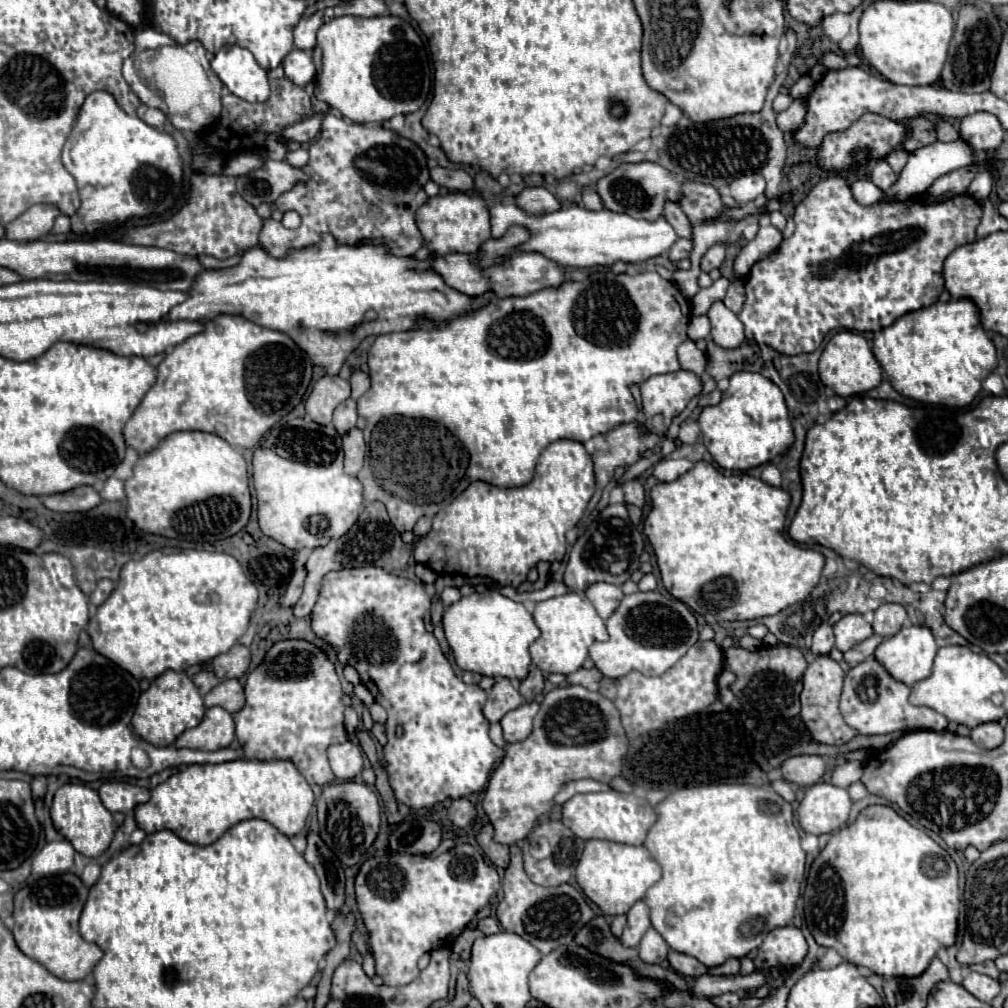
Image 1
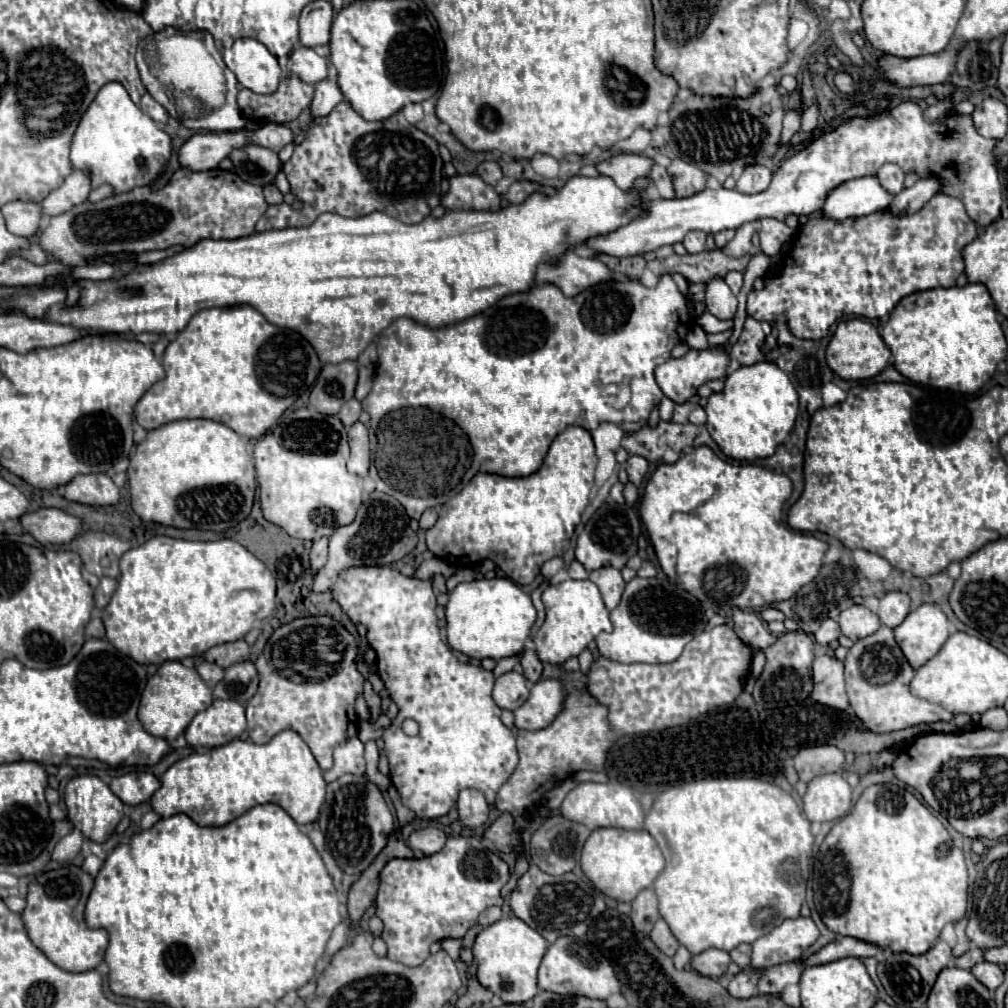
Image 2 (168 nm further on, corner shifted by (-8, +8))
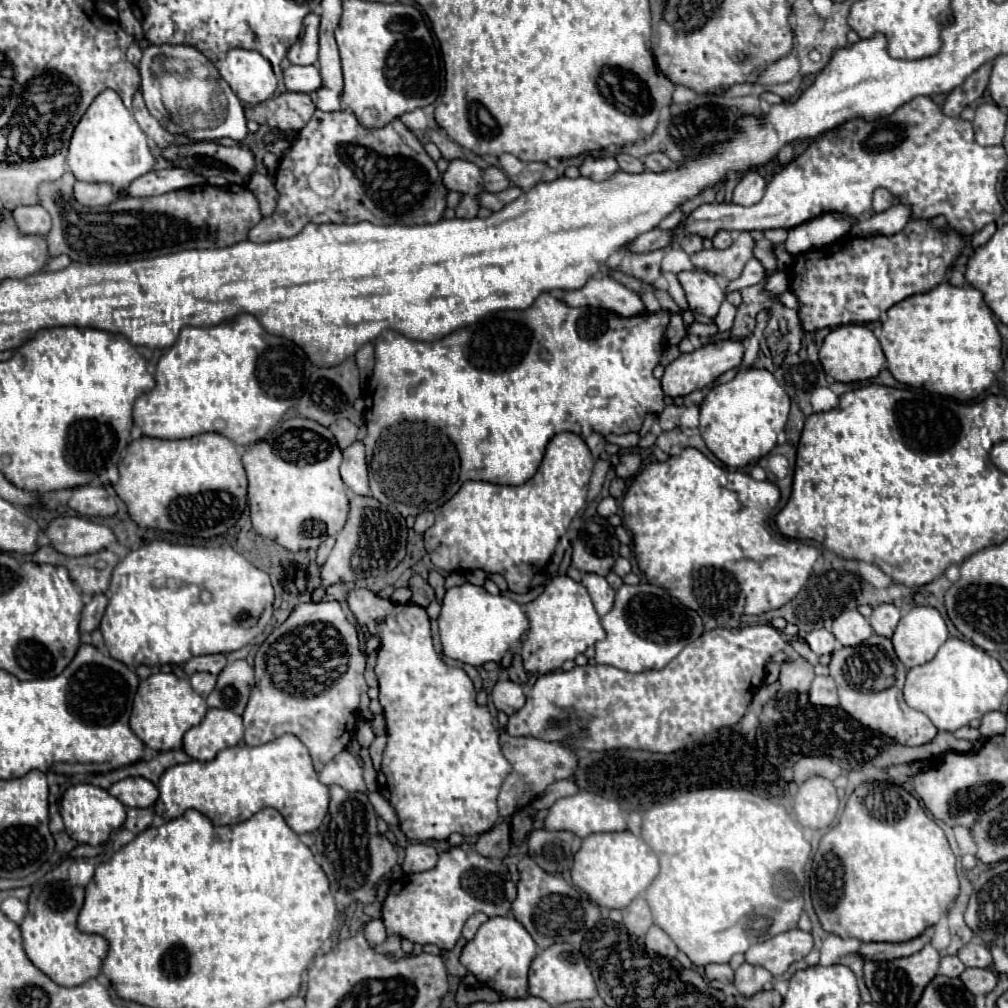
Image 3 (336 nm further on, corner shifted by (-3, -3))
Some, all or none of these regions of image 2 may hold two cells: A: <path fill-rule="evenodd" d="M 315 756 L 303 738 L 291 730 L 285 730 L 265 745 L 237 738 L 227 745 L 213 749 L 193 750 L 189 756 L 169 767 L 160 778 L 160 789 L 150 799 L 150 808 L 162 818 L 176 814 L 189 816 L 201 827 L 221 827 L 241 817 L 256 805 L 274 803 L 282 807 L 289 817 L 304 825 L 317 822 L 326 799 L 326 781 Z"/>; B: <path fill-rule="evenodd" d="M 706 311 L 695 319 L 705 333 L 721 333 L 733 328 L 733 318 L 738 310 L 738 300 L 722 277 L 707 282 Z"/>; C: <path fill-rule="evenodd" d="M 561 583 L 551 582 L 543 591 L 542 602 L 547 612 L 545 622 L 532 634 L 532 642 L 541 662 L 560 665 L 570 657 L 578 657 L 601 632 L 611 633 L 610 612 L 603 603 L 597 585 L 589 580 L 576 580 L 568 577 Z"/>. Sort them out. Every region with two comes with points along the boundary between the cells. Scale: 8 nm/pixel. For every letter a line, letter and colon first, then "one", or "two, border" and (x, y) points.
A: one
B: two, border (706, 311), (709, 310), (723, 320), (732, 320)
C: one

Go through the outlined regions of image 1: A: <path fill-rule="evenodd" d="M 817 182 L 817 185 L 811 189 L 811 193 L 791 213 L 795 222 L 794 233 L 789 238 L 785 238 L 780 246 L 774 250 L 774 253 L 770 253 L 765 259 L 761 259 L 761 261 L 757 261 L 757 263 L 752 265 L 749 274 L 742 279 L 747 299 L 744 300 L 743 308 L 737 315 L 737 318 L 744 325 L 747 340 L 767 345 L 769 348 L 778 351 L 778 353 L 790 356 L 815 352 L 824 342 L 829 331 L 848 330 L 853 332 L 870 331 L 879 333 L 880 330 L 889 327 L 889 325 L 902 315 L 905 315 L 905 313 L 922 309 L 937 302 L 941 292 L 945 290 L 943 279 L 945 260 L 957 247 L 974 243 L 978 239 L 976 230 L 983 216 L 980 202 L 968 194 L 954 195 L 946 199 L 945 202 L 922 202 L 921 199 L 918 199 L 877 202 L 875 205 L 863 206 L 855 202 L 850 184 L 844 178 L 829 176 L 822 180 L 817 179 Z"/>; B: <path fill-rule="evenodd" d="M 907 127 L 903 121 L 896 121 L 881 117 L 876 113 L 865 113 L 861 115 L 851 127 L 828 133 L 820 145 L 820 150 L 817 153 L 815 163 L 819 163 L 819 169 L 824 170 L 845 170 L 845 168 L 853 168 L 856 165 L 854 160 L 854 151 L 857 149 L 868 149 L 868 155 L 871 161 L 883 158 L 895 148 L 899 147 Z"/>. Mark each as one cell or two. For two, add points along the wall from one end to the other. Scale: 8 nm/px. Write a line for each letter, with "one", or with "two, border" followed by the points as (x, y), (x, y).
A: one
B: one

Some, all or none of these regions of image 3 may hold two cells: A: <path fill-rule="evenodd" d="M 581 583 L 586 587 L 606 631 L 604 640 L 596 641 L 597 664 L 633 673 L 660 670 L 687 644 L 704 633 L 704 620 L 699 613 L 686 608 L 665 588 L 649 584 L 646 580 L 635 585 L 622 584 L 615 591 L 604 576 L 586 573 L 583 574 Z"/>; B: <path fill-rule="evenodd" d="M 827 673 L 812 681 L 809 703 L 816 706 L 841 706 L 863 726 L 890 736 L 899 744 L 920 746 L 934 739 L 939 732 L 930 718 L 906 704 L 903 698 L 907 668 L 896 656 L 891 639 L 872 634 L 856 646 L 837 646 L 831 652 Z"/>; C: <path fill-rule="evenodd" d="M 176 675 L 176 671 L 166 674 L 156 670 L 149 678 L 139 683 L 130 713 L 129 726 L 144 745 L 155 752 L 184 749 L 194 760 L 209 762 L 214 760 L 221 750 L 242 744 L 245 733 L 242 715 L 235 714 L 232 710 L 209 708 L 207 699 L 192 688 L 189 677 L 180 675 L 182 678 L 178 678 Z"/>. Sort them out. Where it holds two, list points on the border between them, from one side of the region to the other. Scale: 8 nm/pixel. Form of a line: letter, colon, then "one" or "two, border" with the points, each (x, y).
A: two, border (615, 591), (613, 603), (603, 617)
B: two, border (827, 673), (836, 684), (839, 704)
C: two, border (209, 708), (205, 716), (183, 734), (183, 748)

